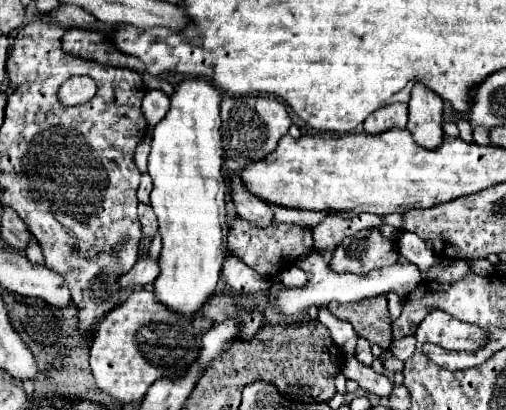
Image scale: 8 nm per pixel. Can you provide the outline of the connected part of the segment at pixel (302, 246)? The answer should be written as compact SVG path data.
M238 217L232 219L232 229L228 233L228 251L242 259L250 269L258 271L264 277L274 277L278 271L284 271L286 267L294 265L298 255L312 251L312 229L298 227L298 225L286 225L286 223L274 223L270 227L254 227L248 221L242 221Z

